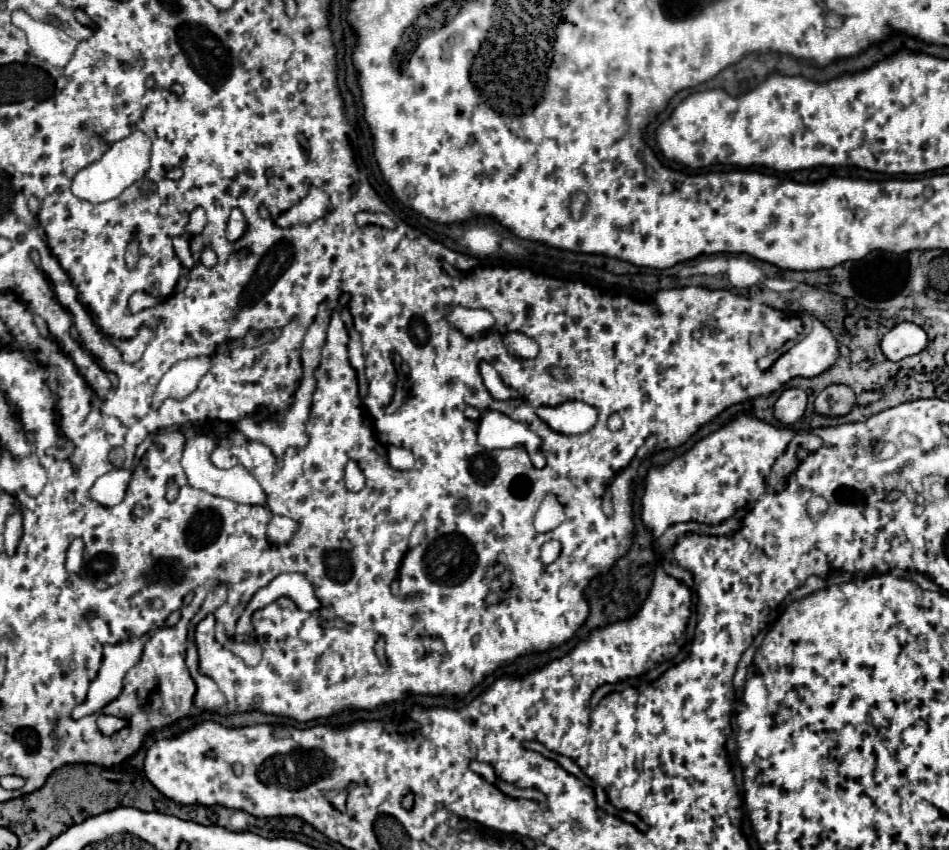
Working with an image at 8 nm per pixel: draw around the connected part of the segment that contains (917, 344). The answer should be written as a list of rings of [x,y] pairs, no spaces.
[[[902,322],[894,326],[880,342],[884,356],[892,362],[898,362],[906,356],[922,352],[926,344],[928,344],[926,332],[914,322]]]

